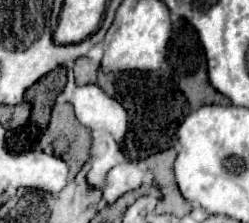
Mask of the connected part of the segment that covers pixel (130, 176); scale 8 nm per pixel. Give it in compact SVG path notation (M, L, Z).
M118 163L106 175L104 185L104 201L114 203L120 195L138 189L146 179L146 171L136 163Z

